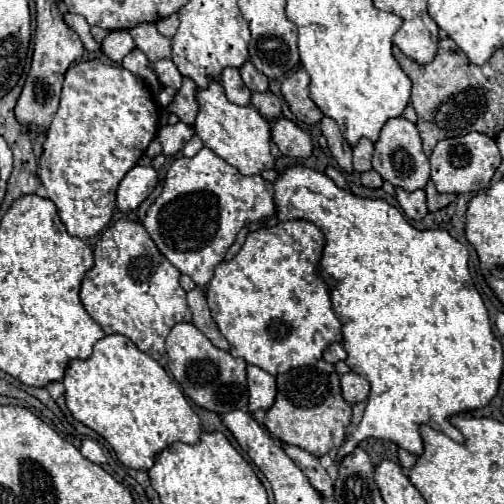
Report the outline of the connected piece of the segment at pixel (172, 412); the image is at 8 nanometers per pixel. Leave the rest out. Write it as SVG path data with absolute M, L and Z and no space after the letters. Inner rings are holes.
M107 334L93 346L89 358L71 360L63 384L65 402L73 418L101 434L129 468L149 470L155 454L171 442L199 442L201 420L177 380L123 334Z

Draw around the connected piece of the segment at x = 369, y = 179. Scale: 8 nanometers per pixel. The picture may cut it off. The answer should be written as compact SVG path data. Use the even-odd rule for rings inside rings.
M367 170L361 174L361 182L367 186L367 188L379 188L383 184L381 176L375 172L375 170Z

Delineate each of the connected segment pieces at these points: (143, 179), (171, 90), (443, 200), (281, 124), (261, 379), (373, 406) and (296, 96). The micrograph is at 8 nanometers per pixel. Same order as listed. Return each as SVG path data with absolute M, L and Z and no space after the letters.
M151 166L131 168L117 188L117 208L121 212L131 212L151 196L157 186L157 172Z
M169 58L155 60L155 62L153 62L153 68L155 68L159 80L163 82L163 92L157 96L157 102L159 102L161 106L167 106L167 104L173 100L173 96L177 94L181 82L183 82L183 76L179 74L179 70L175 68L175 64L173 64Z
M431 180L425 186L425 194L427 194L427 208L429 208L429 212L437 212L439 208L445 208L449 202L455 200L455 194L439 194Z
M277 118L271 126L271 140L279 146L281 154L291 158L309 158L313 144L311 136L287 118Z
M249 364L247 366L247 388L249 388L249 410L269 410L275 402L275 378L265 370Z
M289 166L285 168L285 172L281 172L277 176L277 180L273 182L275 188L275 208L277 208L277 220L281 222L283 218L301 218L301 220L309 220L313 222L323 234L325 234L325 248L323 248L323 256L319 260L319 278L325 280L325 284L329 286L329 294L331 294L331 304L333 304L333 312L337 314L337 318L343 324L343 348L347 352L347 366L351 366L353 372L357 372L359 376L367 378L371 384L371 392L367 398L367 406L365 406L365 414L363 420L359 422L357 430L347 438L347 442L341 446L337 460L343 460L361 440L365 438L383 438L383 440L391 440L395 444L399 444L401 448L409 450L411 454L419 456L423 452L423 440L419 434L419 426L421 424L429 424L435 430L441 430L445 434L449 434L455 442L463 442L463 436L459 430L455 430L449 422L449 416L459 414L459 412L469 412L475 408L483 408L487 406L487 402L497 394L499 388L499 380L501 380L501 370L503 370L503 348L499 344L499 340L493 336L493 328L491 328L491 320L487 314L487 308L479 296L479 292L473 286L471 274L469 274L469 266L467 266L467 248L463 244L459 244L455 238L449 236L447 230L417 230L413 228L405 216L391 206L389 202L381 200L381 198L361 198L355 196L343 188L339 188L329 176L325 176L323 172L311 170L307 166Z
M297 68L291 76L285 78L281 84L281 94L299 122L317 124L323 118L323 112L309 98L309 76L303 68Z

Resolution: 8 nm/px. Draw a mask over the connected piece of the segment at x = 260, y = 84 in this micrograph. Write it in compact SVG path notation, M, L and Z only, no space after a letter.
M249 60L239 68L241 72L241 78L245 82L245 86L251 90L251 92L263 92L269 88L269 80L263 72L259 72Z

